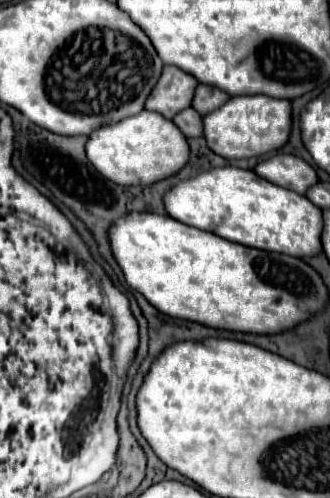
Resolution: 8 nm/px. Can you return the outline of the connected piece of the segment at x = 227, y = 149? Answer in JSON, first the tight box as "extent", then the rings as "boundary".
{"extent":[202,94,290,160],"boundary":[[[262,94],[232,96],[214,112],[202,116],[204,140],[208,148],[226,160],[260,156],[280,148],[290,136],[290,124],[290,102]]]}

